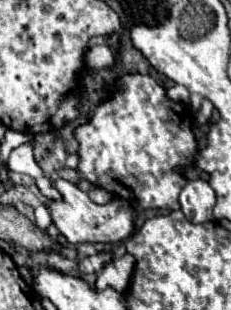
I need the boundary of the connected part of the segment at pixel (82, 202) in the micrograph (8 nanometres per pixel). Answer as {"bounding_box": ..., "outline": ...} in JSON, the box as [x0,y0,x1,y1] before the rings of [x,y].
{"bounding_box":[50,179,134,245],"outline":[[[58,179],[54,187],[62,193],[62,201],[50,201],[50,215],[58,231],[68,239],[68,243],[78,245],[78,243],[116,243],[132,235],[134,231],[134,219],[132,213],[124,209],[120,199],[112,199],[106,205],[96,205],[90,201],[90,197],[80,191],[74,183],[66,179]]]}

